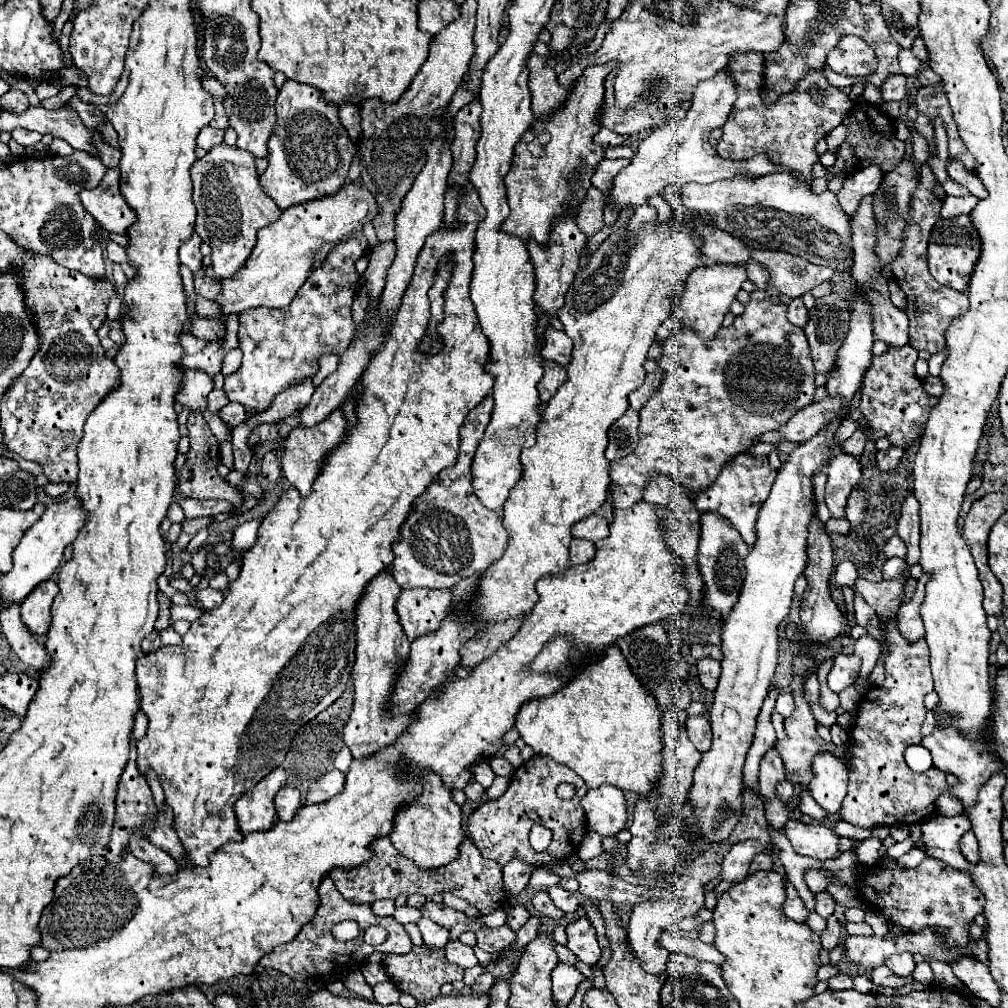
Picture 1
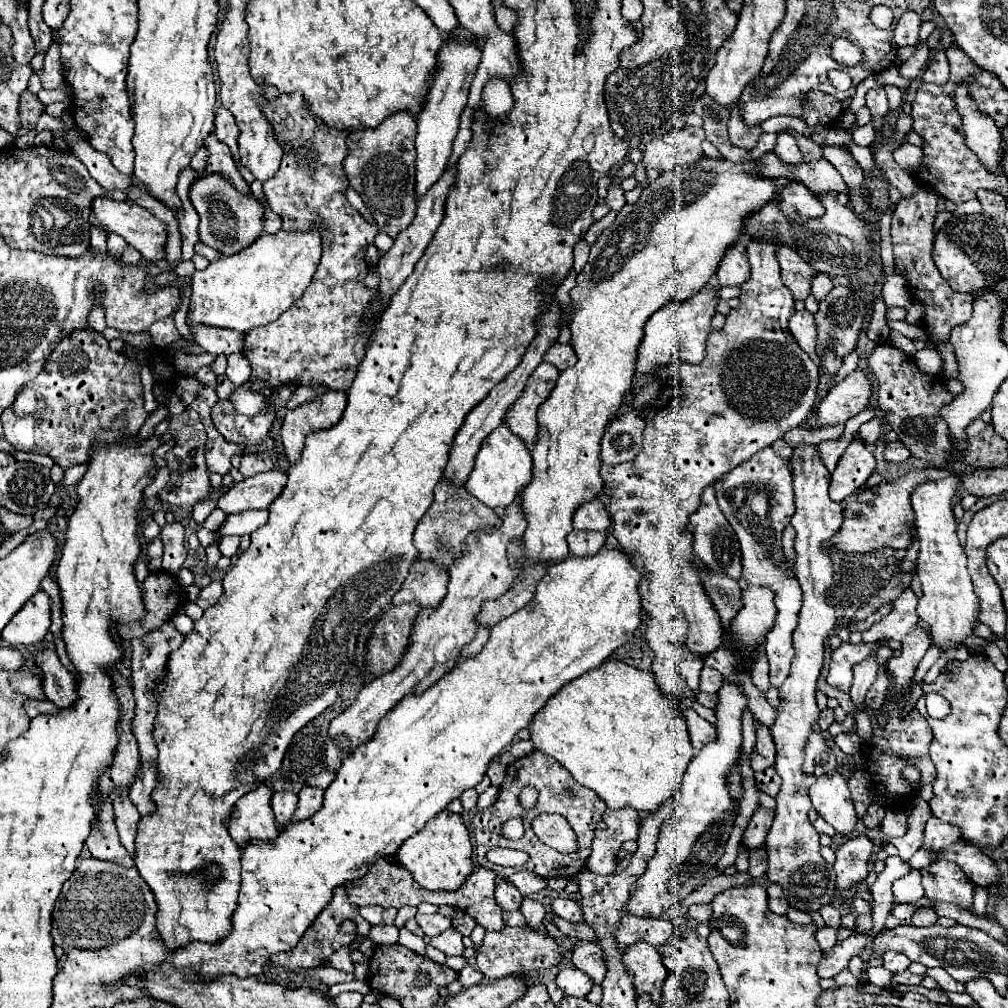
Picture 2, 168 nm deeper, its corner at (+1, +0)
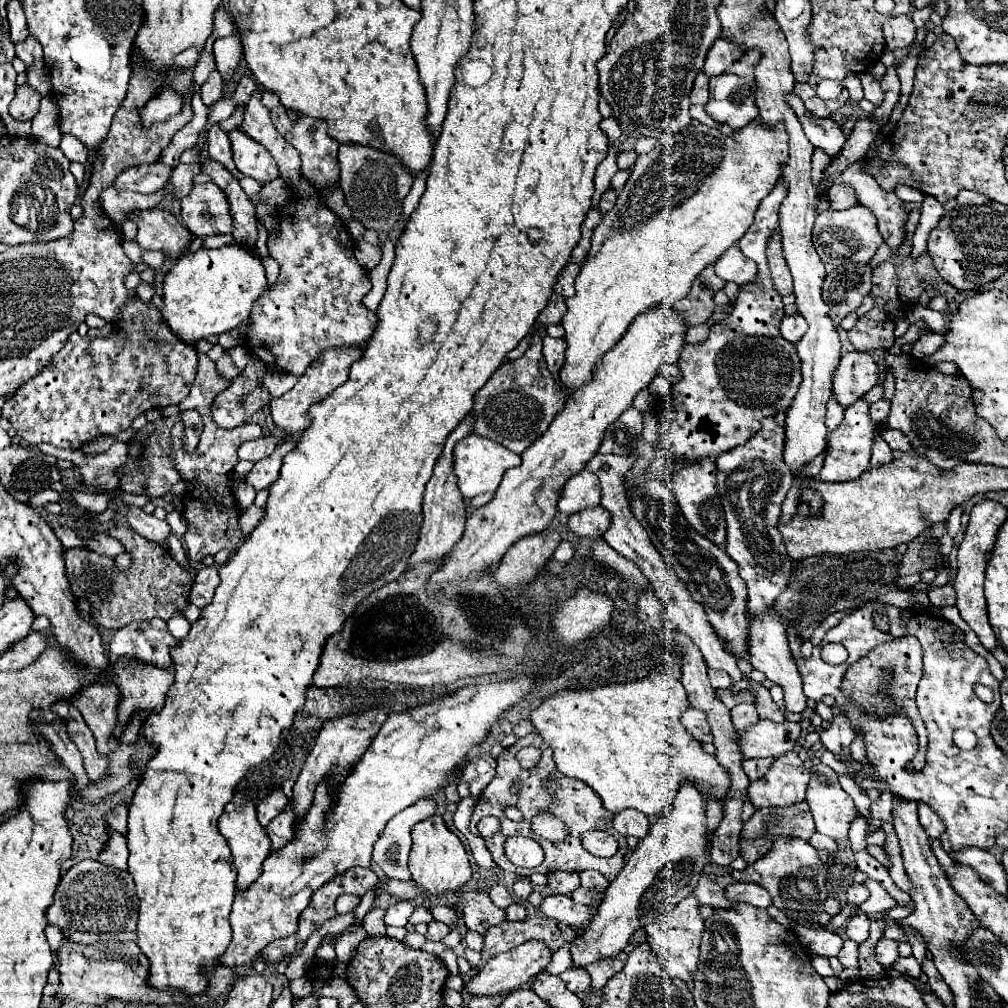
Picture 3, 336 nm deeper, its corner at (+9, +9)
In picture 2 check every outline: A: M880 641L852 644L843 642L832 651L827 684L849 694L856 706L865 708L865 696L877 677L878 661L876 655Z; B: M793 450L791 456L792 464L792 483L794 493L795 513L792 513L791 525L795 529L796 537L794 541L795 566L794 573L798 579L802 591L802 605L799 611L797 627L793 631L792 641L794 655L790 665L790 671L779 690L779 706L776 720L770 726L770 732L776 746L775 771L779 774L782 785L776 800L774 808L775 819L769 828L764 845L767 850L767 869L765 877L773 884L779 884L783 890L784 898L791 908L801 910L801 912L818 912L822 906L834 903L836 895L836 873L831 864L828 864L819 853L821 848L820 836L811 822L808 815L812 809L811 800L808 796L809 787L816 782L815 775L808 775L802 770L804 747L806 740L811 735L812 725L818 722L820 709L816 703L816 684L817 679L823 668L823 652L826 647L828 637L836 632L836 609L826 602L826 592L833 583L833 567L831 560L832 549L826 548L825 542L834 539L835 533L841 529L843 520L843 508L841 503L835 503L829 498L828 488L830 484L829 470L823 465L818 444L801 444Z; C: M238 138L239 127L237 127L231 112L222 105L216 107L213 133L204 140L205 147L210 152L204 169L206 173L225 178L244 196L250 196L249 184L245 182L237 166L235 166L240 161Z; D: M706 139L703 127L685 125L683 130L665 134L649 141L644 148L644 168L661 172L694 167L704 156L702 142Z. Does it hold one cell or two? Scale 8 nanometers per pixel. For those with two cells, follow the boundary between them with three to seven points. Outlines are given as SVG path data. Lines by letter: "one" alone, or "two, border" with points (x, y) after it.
A: two, border (874, 654), (860, 661), (852, 669), (853, 679), (848, 692)
B: one
C: two, border (213, 133), (214, 137), (228, 148), (235, 163)
D: one

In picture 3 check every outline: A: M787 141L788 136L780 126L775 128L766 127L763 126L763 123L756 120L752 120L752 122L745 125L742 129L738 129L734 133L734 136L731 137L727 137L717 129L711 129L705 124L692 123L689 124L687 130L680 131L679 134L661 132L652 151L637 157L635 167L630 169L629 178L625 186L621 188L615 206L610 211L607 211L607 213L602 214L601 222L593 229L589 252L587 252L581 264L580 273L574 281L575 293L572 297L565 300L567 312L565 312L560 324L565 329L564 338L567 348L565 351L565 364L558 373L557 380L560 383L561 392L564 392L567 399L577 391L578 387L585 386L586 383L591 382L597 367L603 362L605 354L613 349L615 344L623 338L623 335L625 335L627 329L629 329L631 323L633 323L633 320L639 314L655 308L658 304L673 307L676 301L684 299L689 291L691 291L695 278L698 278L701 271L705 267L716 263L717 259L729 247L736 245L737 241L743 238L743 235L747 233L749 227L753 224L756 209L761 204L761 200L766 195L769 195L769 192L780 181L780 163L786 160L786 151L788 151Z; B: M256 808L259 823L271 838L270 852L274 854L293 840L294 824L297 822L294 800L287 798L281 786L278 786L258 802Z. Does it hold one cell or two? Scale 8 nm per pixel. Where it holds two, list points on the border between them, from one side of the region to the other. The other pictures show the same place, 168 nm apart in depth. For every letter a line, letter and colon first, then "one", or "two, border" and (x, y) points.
A: one
B: two, border (289, 799), (282, 810), (264, 826)

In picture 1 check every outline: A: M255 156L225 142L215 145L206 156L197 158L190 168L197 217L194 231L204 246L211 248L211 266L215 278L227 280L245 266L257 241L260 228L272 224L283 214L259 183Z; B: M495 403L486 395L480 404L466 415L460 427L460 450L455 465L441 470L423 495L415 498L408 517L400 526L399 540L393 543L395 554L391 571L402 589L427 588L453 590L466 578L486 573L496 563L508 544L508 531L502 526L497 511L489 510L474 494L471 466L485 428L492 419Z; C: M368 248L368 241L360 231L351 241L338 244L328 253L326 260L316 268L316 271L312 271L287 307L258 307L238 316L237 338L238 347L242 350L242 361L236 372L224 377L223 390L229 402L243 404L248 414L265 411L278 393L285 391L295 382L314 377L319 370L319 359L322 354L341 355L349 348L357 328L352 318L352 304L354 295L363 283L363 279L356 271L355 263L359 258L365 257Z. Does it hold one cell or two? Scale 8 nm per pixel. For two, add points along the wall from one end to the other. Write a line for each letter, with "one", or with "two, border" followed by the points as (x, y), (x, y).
A: one
B: one
C: one

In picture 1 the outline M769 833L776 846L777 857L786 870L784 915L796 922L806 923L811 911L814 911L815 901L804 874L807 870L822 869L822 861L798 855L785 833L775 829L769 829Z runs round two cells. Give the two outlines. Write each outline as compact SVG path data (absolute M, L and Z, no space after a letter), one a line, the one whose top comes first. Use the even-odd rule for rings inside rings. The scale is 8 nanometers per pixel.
M769 829L769 833L772 835L773 844L776 846L777 857L780 858L786 870L787 882L792 883L793 888L796 888L804 905L814 911L814 894L808 889L804 874L806 874L807 870L822 869L822 861L798 855L790 845L785 833L775 831L775 829Z
M787 880L785 881L785 895L784 915L796 922L806 923L811 910L804 905L796 888L793 888L792 883Z

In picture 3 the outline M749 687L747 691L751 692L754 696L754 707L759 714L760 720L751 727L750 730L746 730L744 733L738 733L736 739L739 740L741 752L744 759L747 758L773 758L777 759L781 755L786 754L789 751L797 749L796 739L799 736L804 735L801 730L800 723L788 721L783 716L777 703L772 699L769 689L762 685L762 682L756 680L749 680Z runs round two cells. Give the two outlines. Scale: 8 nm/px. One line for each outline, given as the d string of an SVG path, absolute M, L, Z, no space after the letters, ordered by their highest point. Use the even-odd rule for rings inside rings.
M750 679L748 686L747 691L754 696L754 707L760 720L774 721L774 723L786 721L784 714L772 699L769 689L764 687L762 682Z
M759 720L750 730L738 733L736 739L739 740L744 759L777 759L797 749L795 741L799 736L804 735L799 724L788 720L781 723Z

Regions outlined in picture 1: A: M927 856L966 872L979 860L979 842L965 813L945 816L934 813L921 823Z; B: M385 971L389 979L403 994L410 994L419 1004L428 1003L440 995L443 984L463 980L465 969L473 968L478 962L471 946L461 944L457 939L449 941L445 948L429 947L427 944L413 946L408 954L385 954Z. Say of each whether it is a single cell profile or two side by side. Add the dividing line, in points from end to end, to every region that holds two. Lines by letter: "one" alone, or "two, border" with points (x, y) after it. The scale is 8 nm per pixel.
A: two, border (971, 829), (968, 829), (961, 836), (958, 846), (961, 854), (972, 865)
B: two, border (445, 948), (445, 957), (449, 961), (465, 968)

